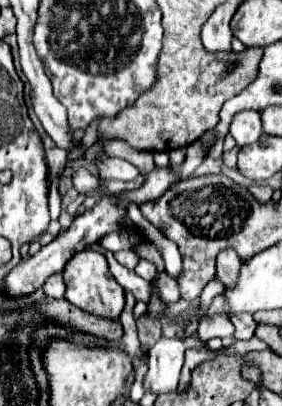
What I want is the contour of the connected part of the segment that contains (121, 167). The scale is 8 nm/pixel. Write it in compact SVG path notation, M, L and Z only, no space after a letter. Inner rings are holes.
M104 157L100 163L100 177L102 179L120 179L120 181L134 181L140 174L139 170L124 159Z

